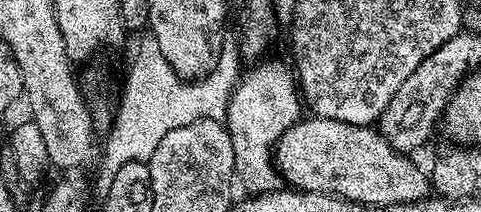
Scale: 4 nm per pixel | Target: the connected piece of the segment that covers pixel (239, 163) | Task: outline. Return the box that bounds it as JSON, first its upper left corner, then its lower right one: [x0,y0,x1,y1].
[225,63,301,193]

